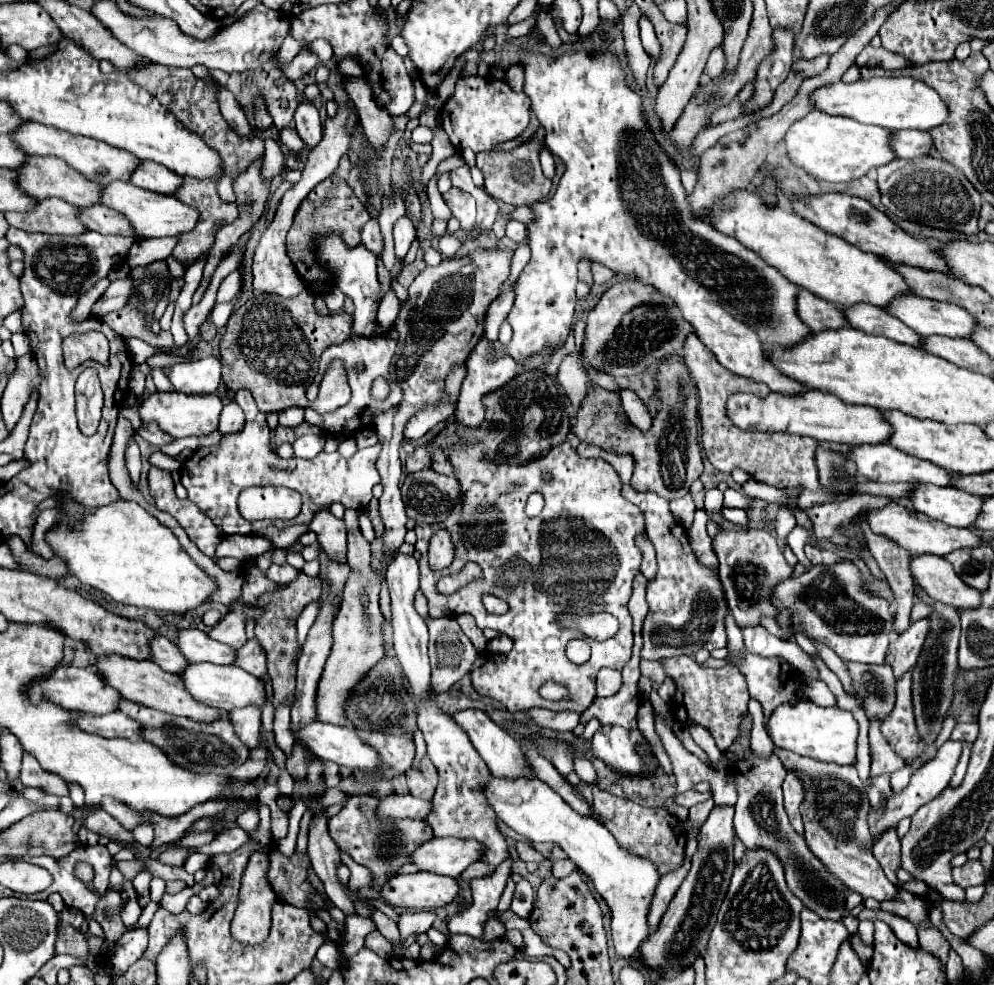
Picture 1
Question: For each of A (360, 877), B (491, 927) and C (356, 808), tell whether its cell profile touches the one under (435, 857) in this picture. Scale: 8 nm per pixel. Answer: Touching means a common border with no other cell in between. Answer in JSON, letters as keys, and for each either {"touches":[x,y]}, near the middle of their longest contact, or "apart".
{"A":"apart","B":"apart","C":{"touches":[417,846]}}

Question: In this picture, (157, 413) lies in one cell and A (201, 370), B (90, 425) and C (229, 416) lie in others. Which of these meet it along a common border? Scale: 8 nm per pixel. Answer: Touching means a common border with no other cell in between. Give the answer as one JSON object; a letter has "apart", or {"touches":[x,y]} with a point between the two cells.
{"A":{"touches":[194,394]},"B":"apart","C":{"touches":[219,414]}}

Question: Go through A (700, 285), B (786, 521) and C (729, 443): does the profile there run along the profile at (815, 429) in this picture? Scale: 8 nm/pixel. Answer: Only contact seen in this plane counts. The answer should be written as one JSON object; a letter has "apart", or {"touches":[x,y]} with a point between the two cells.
{"A":{"touches":[788,393]},"B":"apart","C":{"touches":[758,431]}}

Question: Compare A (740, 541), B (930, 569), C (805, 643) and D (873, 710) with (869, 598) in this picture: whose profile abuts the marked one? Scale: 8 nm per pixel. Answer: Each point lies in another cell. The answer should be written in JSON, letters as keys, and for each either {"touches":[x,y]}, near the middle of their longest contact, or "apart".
{"A":{"touches":[774,589]},"B":"apart","C":{"touches":[804,633]},"D":{"touches":[865,662]}}

